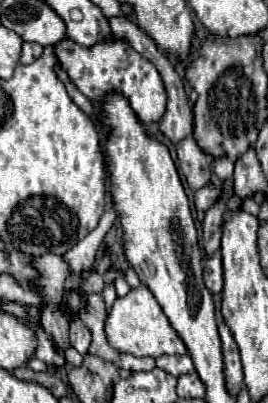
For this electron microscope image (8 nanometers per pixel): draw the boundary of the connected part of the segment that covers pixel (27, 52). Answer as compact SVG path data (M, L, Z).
M24 42L20 62L22 62L22 64L32 64L36 58L40 58L42 50L44 50L44 48L42 48L40 44L30 44L30 42Z

